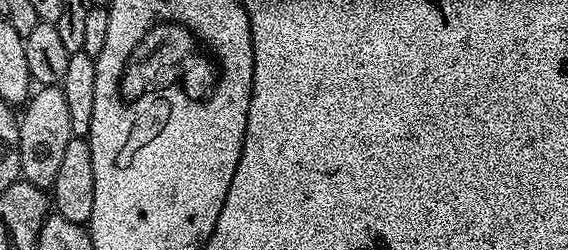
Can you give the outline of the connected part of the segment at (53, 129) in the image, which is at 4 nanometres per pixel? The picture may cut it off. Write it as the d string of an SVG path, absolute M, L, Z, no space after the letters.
M59 85L39 87L32 92L19 122L19 154L22 180L33 183L33 187L44 191L50 190L57 179L57 171L63 162L65 146L70 143L72 135L69 127L69 105Z

